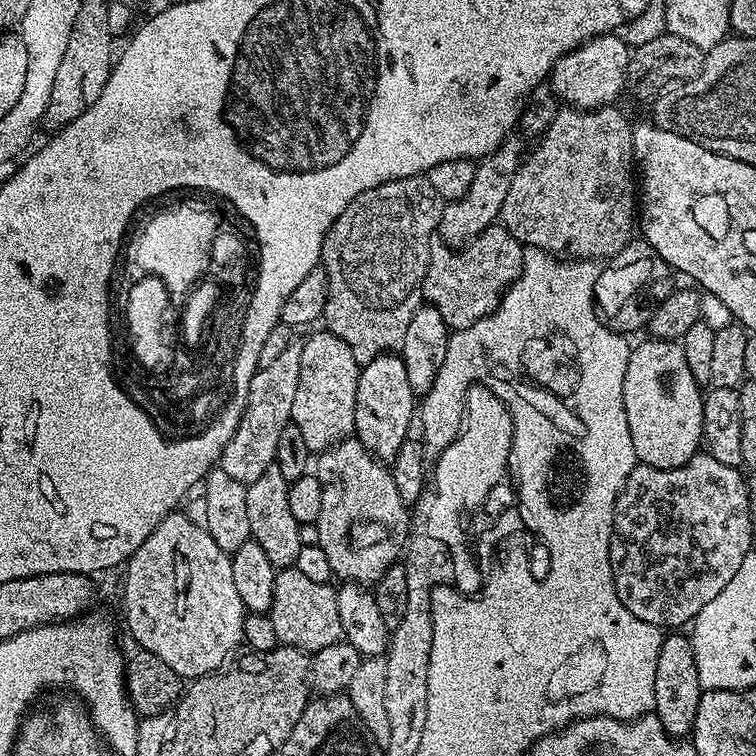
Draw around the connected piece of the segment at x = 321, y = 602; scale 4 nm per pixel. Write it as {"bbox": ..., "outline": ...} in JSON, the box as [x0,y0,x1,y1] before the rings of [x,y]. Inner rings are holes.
{"bbox":[270,566,344,654],"outline":[[[295,566],[277,571],[270,615],[277,641],[288,644],[291,648],[300,648],[309,654],[341,643],[344,634],[342,618],[338,616],[336,588],[332,584],[313,582],[311,578],[303,576]]]}

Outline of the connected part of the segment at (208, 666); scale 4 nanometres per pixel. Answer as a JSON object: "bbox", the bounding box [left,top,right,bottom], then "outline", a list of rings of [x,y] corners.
{"bbox":[123,510,246,678],"outline":[[[177,510],[162,518],[150,538],[134,550],[123,569],[127,635],[135,639],[141,649],[162,658],[181,678],[209,676],[212,672],[221,671],[244,639],[246,611],[234,586],[231,562],[231,555],[224,552],[214,538],[210,538],[208,529],[196,526],[183,511]]]}

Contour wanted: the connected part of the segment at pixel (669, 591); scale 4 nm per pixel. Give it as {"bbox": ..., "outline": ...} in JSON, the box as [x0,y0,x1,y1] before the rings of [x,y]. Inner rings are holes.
{"bbox":[610,454,753,630],"outline":[[[707,454],[691,456],[677,468],[655,468],[637,463],[616,500],[610,538],[610,566],[618,598],[634,618],[650,622],[661,630],[680,630],[711,602],[726,582],[734,578],[742,558],[752,551],[753,513],[748,510],[748,485],[740,468],[725,466]]]}

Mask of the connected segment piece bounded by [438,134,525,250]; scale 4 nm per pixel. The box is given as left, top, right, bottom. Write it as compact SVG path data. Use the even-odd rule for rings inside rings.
M516 134L509 135L508 139L502 141L489 156L483 157L474 170L474 183L471 184L470 190L466 190L462 198L445 203L438 229L439 239L444 243L457 250L463 249L471 244L474 238L482 235L487 228L497 223L502 202L506 202L510 182L514 182L514 174L520 166L522 153L525 151L524 144L519 138L521 139Z

